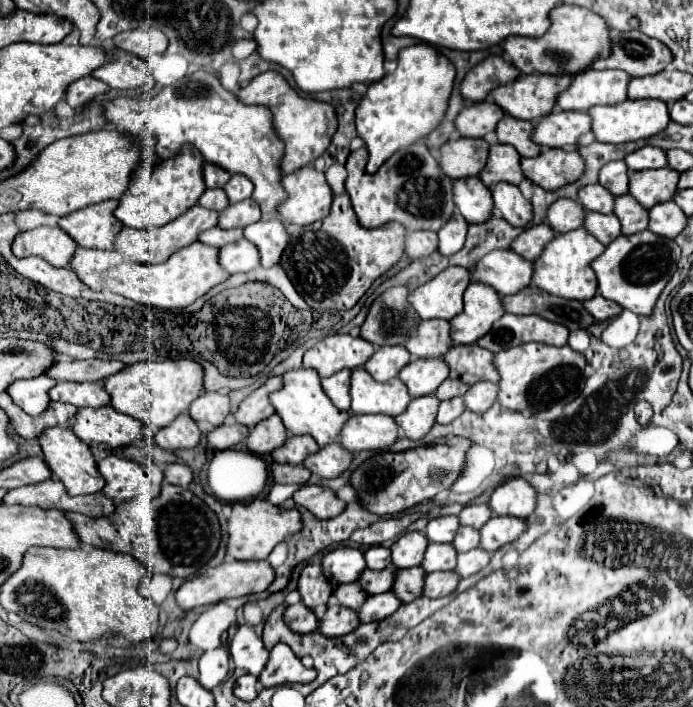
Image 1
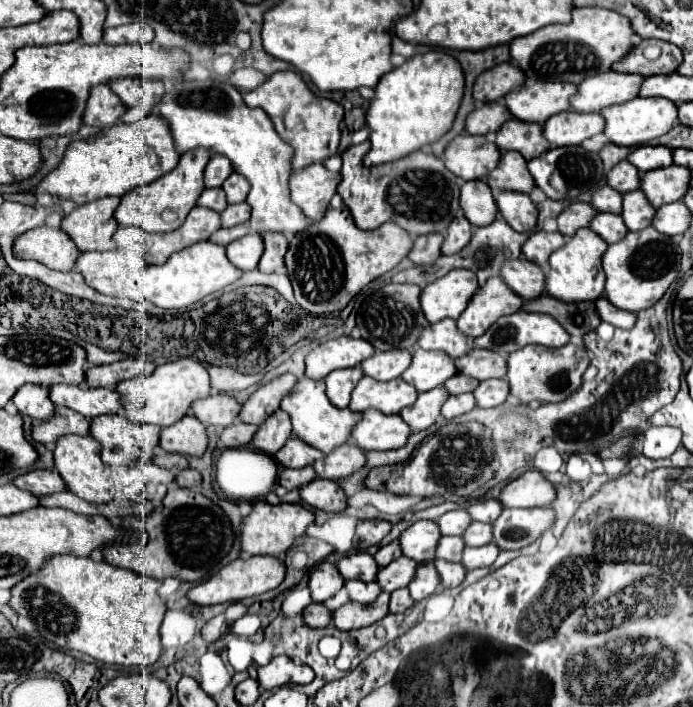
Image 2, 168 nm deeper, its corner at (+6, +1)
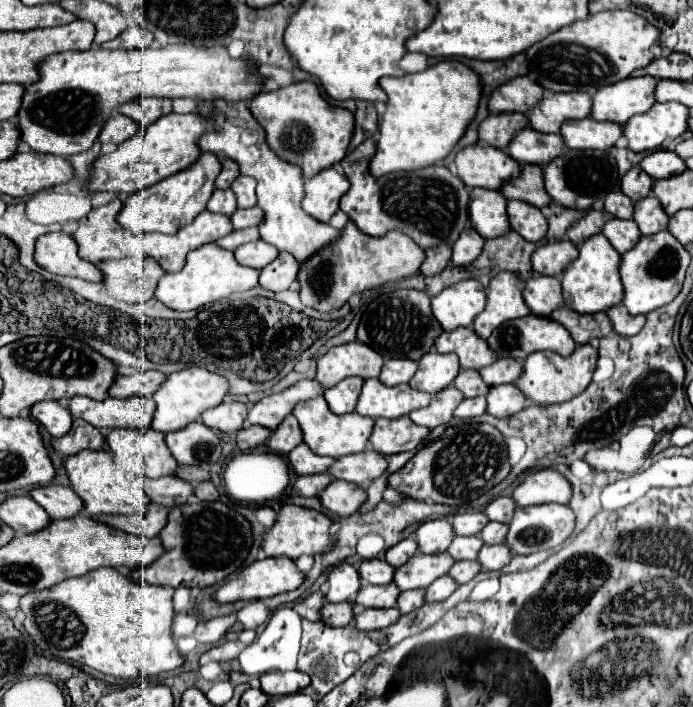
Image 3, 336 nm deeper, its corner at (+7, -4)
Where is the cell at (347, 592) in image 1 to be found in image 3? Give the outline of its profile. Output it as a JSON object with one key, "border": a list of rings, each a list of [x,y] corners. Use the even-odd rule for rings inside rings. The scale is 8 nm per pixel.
{"border":[[[393,582],[385,586],[363,586],[355,602],[365,608],[389,608],[389,606],[397,606],[399,594],[401,590]]]}

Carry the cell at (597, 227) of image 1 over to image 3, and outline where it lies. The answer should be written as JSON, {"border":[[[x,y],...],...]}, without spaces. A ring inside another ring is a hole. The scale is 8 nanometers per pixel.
{"border":[[[613,218],[603,226],[603,234],[609,238],[609,242],[613,244],[613,248],[619,254],[629,252],[637,240],[641,238],[641,232],[637,230],[637,224],[633,220],[621,220],[621,218]]]}

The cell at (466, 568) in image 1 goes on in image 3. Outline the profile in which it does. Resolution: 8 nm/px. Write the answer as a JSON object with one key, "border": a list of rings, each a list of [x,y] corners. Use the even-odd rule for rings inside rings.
{"border":[[[497,544],[497,546],[483,546],[481,552],[479,552],[479,562],[483,566],[483,570],[489,570],[489,572],[495,572],[495,570],[501,570],[505,568],[513,558],[513,552],[509,550],[507,544]]]}

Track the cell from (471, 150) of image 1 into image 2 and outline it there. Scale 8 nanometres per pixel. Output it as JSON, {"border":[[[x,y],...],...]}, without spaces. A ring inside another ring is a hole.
{"border":[[[458,135],[444,151],[444,165],[464,181],[484,179],[498,163],[498,155],[500,149],[488,137]]]}

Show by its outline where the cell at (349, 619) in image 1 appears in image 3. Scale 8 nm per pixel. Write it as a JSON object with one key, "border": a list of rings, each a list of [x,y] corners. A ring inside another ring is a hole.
{"border":[[[397,608],[365,610],[355,616],[355,628],[357,630],[381,630],[381,628],[395,624],[399,618],[401,618],[401,612]]]}

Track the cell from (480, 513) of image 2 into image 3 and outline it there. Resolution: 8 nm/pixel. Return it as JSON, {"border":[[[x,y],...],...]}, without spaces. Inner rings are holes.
{"border":[[[495,498],[495,500],[485,508],[485,514],[489,516],[489,520],[511,522],[515,508],[517,508],[515,500],[511,500],[511,498]]]}

